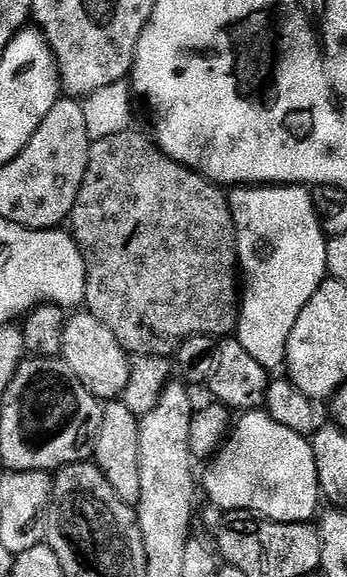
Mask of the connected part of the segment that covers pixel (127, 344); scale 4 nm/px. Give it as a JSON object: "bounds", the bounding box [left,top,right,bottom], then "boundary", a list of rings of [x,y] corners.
{"bounds":[69,129,240,357],"boundary":[[[131,129],[121,131],[112,137],[93,140],[90,149],[90,160],[86,176],[82,182],[80,193],[76,197],[76,205],[70,212],[69,226],[74,226],[72,238],[84,252],[88,260],[86,277],[85,310],[98,318],[101,323],[107,323],[120,345],[131,356],[160,355],[170,357],[177,352],[183,339],[191,339],[193,335],[209,335],[211,337],[226,337],[238,326],[238,309],[240,306],[240,271],[238,252],[236,250],[236,224],[234,214],[230,211],[230,201],[219,184],[213,183],[199,171],[177,163],[168,157],[162,148],[149,134]]]}

